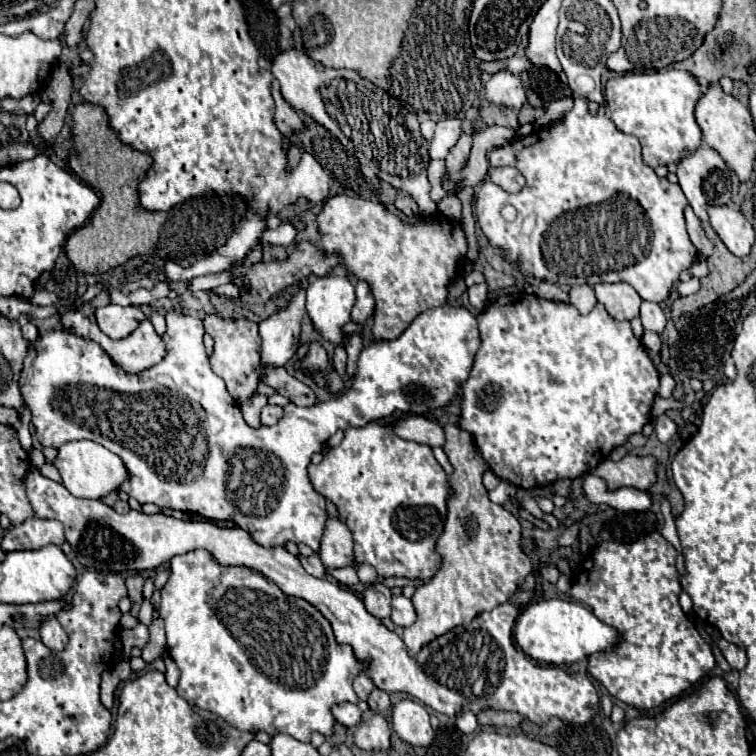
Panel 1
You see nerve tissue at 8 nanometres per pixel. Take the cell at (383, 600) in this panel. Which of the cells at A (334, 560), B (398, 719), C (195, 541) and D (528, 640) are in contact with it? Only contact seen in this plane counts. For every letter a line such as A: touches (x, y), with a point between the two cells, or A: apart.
A: apart
B: apart
C: touches (367, 610)
D: apart

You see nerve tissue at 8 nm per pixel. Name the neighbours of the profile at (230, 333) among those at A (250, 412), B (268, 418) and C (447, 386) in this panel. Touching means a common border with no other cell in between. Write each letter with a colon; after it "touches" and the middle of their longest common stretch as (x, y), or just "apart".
A: touches (248, 398)
B: apart
C: touches (222, 380)

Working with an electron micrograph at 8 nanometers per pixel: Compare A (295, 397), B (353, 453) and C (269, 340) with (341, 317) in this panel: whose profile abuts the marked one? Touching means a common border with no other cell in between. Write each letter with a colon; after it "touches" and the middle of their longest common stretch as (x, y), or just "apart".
A: apart
B: apart
C: touches (305, 301)

